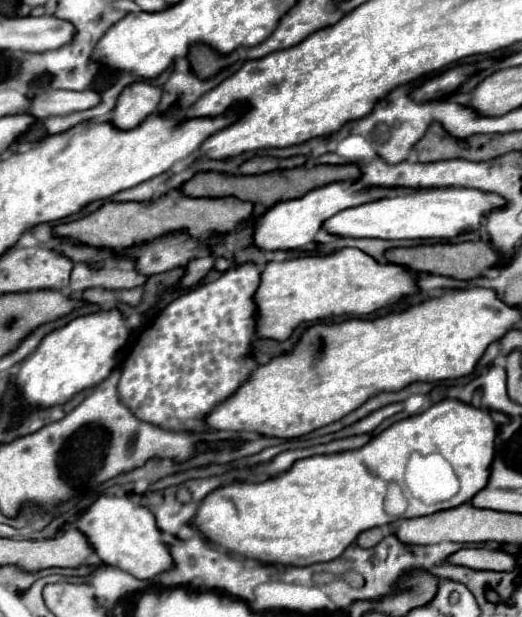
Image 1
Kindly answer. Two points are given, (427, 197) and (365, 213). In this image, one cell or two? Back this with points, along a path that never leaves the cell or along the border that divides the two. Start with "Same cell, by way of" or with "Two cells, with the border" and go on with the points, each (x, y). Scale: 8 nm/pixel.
Same cell, by way of (394, 210)

